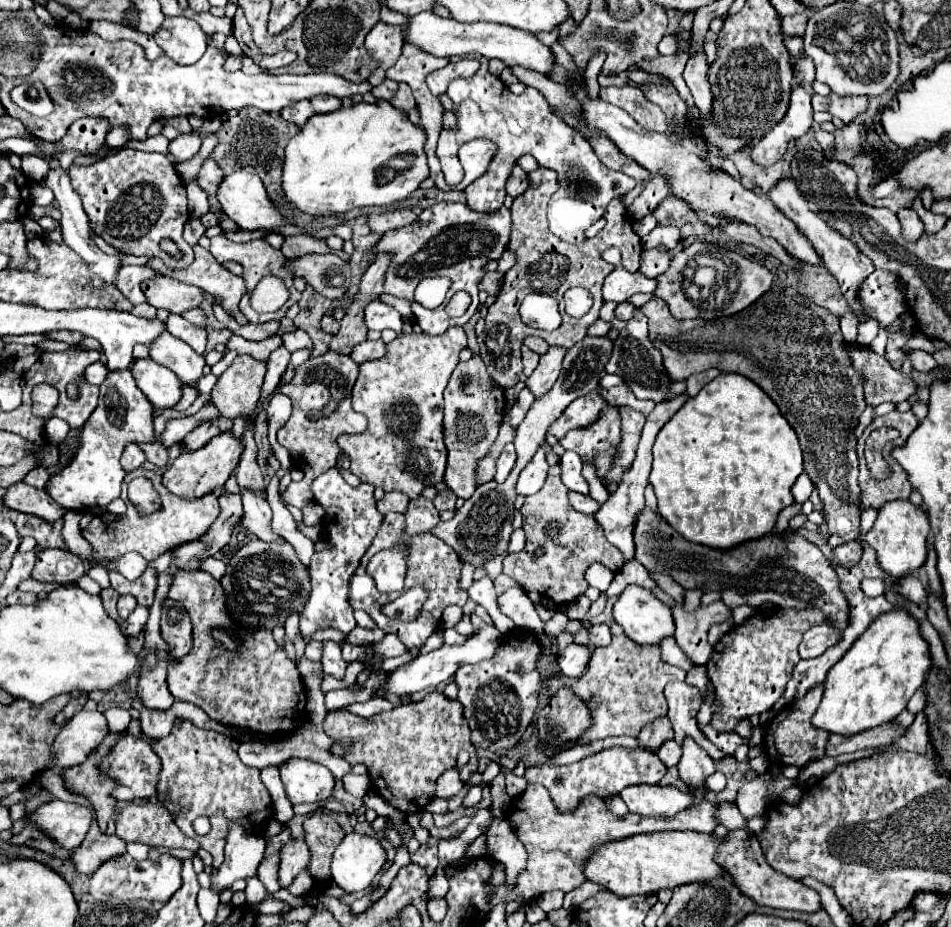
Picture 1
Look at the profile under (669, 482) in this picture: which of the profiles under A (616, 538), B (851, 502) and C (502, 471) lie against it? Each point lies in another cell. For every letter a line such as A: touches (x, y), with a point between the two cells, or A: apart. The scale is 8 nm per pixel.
A: touches (655, 439)
B: touches (776, 405)
C: apart

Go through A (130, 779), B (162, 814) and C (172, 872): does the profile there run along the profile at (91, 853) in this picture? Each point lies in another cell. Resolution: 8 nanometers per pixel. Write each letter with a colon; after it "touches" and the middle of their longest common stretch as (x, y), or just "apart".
A: apart
B: touches (120, 837)
C: touches (107, 860)

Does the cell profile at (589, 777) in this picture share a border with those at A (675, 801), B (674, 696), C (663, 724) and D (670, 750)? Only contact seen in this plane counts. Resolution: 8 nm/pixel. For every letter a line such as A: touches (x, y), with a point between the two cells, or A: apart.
A: touches (638, 784)
B: apart
C: touches (648, 750)
D: touches (661, 760)

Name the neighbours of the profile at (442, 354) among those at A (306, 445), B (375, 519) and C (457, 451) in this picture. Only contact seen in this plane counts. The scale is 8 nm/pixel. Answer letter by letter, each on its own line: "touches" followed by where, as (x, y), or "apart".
A: touches (353, 410)
B: touches (368, 483)
C: touches (442, 420)

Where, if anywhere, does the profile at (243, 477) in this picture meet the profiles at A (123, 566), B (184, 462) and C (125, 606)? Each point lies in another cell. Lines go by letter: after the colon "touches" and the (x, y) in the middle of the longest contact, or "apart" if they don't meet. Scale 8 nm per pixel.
A: apart
B: touches (239, 455)
C: apart

